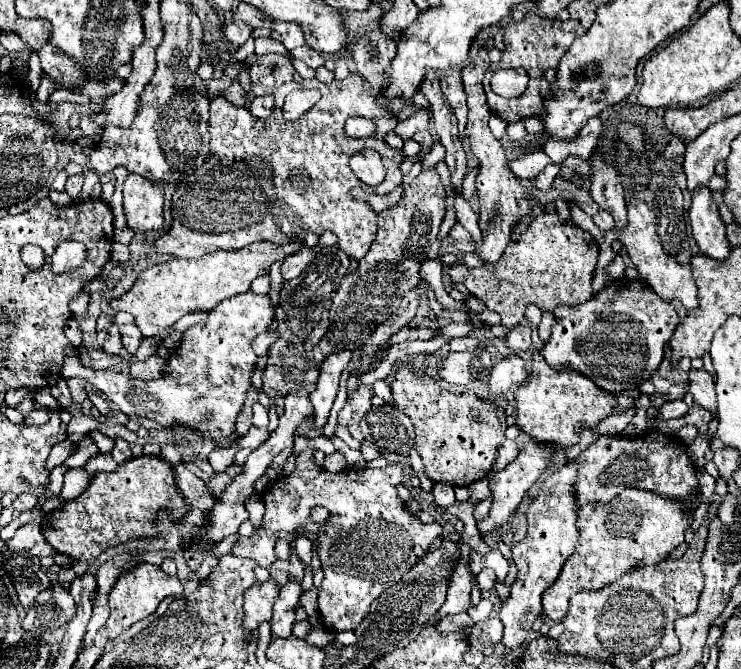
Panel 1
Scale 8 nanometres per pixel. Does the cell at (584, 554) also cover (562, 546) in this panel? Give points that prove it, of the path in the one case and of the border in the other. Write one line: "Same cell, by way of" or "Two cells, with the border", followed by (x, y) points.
Two cells, with the border (552, 585), (555, 584), (555, 579), (560, 575), (564, 562), (574, 553), (578, 543), (579, 530), (576, 522), (579, 518), (579, 510)

